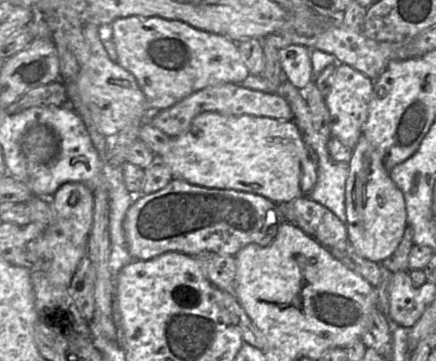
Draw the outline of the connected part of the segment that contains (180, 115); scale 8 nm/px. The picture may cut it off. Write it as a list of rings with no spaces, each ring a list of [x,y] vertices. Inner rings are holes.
[[[222,83],[195,91],[173,106],[160,110],[153,115],[151,122],[170,137],[178,137],[189,129],[192,120],[198,114],[205,111],[235,116],[243,114],[266,116],[278,120],[293,120],[294,118],[289,103],[278,93],[262,92],[247,88],[242,84]]]

